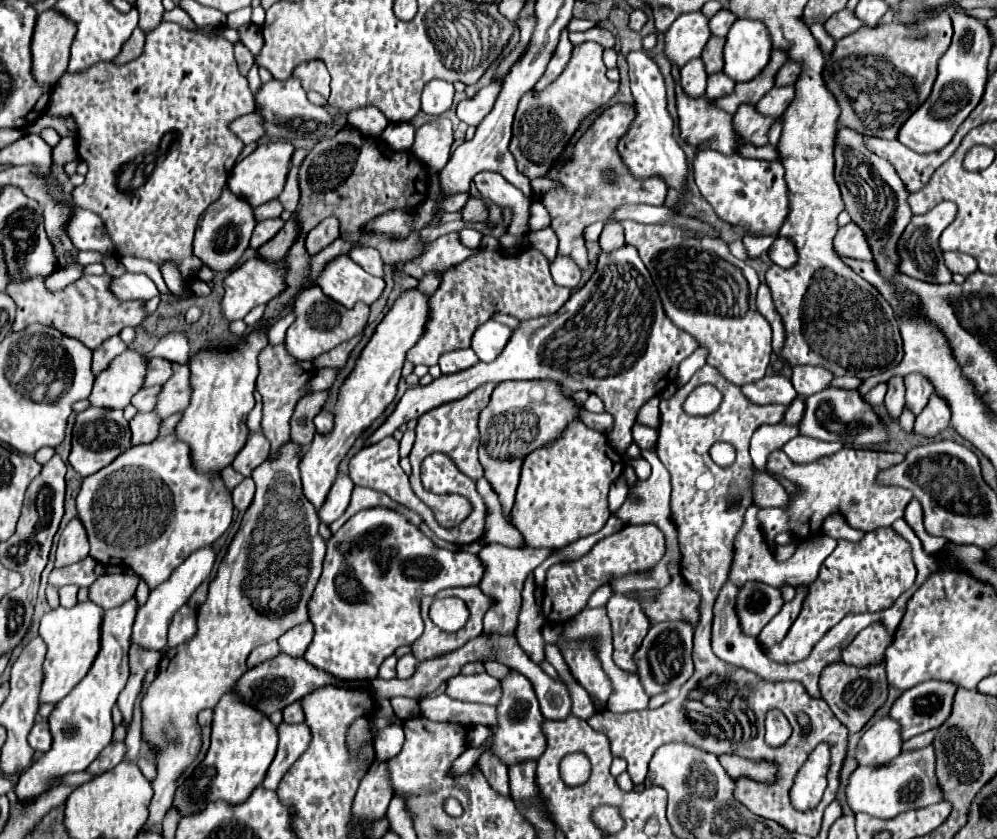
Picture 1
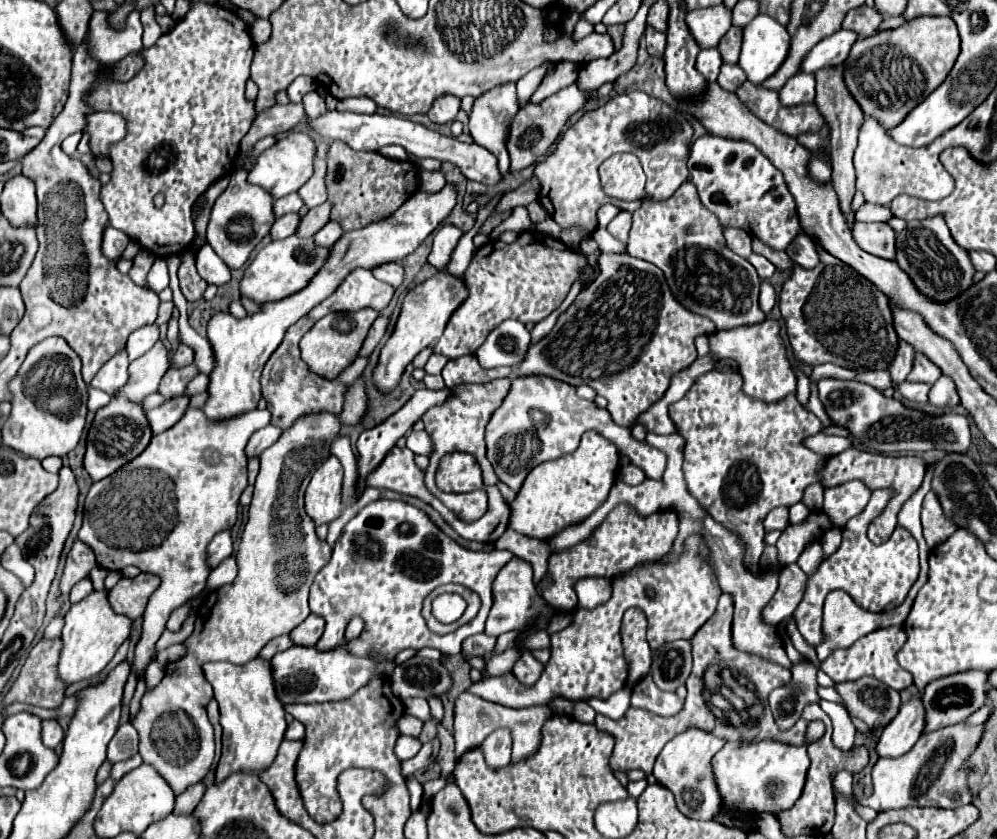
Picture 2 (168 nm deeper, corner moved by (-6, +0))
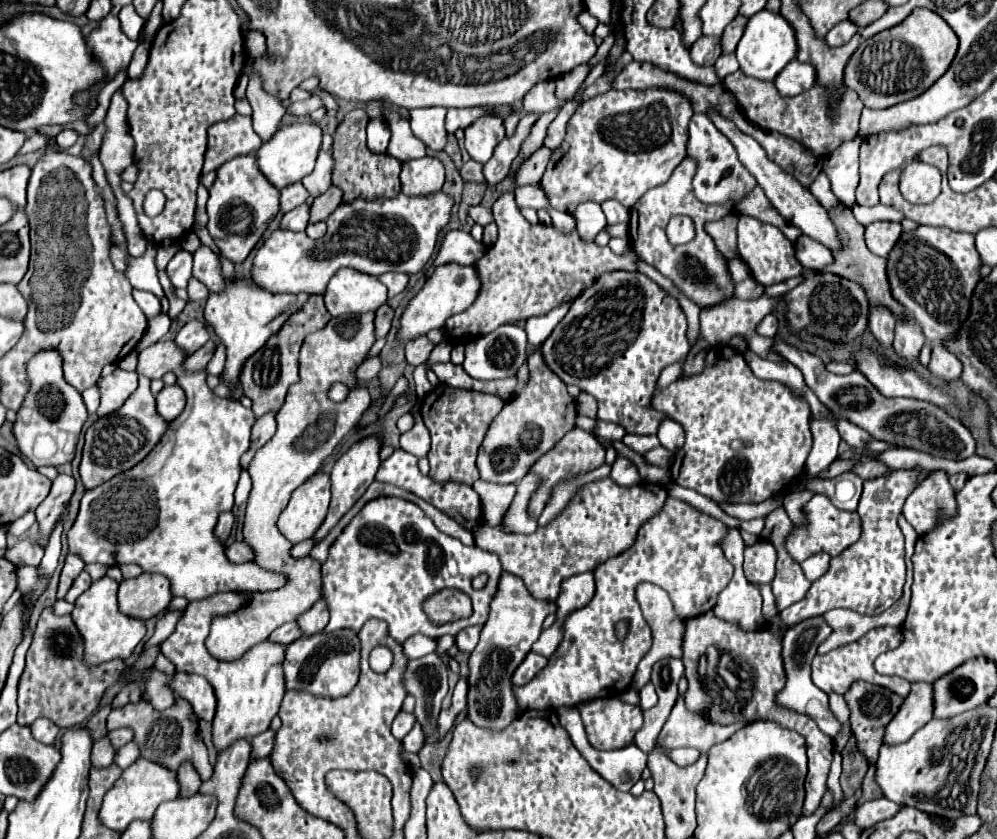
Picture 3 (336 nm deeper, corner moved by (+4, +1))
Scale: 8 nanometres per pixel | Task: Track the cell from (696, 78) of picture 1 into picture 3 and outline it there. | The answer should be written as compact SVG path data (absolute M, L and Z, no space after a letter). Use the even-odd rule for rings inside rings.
M700 37L692 43L690 47L690 57L694 61L694 65L698 67L712 67L714 61L720 57L722 49L718 51L718 43L720 39L710 39L710 37Z

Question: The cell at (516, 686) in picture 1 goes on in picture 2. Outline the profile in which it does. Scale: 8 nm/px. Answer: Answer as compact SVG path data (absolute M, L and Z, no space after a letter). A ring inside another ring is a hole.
M524 652L522 658L516 660L516 664L514 664L514 668L512 668L512 674L514 674L522 684L528 684L528 686L530 686L530 684L534 684L534 682L540 678L542 670L544 670L544 664L540 664L530 652Z

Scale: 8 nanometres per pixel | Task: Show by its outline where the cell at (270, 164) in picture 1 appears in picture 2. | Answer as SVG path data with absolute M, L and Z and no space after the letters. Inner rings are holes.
M294 132L288 134L286 138L278 140L272 148L264 150L254 168L250 170L250 182L256 186L266 188L274 198L282 198L286 194L298 192L300 186L308 182L308 178L314 174L314 156L316 156L316 142L310 134L306 132Z

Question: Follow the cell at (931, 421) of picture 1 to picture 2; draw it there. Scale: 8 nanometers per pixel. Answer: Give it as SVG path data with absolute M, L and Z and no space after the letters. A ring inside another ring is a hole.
M944 374L934 382L928 398L938 408L954 408L956 404L960 404L954 380L950 380L950 376L944 376Z

